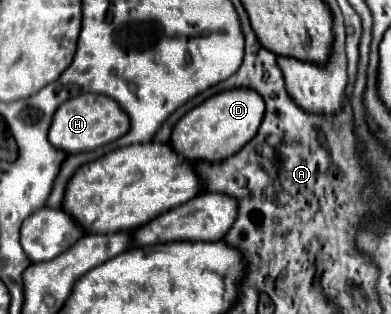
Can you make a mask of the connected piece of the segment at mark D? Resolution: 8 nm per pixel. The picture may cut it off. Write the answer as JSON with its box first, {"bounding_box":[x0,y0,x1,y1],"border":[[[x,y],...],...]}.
{"bounding_box":[171,88,265,160],"border":[[[231,88],[207,98],[203,104],[187,112],[171,134],[171,146],[187,160],[221,160],[247,144],[259,130],[265,114],[265,102],[253,88]]]}

